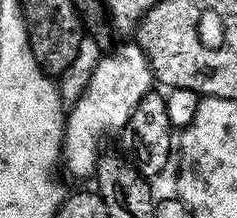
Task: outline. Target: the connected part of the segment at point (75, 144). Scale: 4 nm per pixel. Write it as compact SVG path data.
M122 42L118 50L106 56L94 68L90 76L90 85L82 92L82 97L66 114L66 133L62 139L61 167L74 180L82 180L85 176L93 177L98 167L98 158L102 144L102 136L109 132L118 132L127 127L132 118L132 110L140 106L140 98L144 98L152 90L155 83L154 73L146 55L136 42Z

